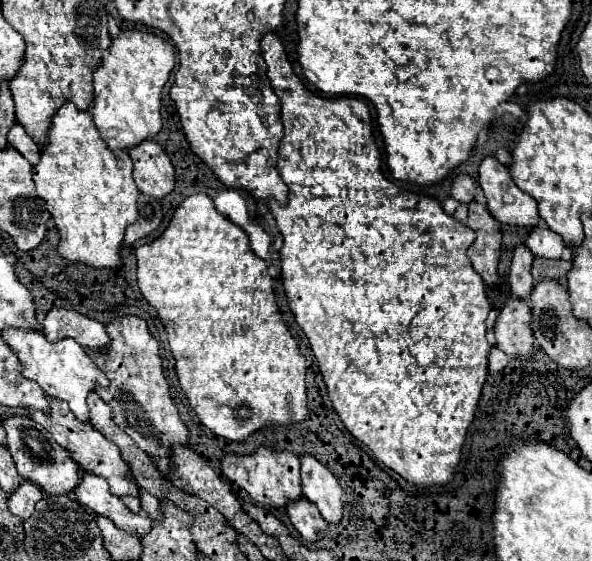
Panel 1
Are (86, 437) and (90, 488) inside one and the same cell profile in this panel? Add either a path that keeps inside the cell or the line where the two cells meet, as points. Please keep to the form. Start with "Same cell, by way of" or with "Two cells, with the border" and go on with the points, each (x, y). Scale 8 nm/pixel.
Two cells, with the border (81, 473), (87, 472), (99, 477), (103, 477), (104, 480), (107, 480), (108, 488), (111, 490), (111, 493), (121, 498)

